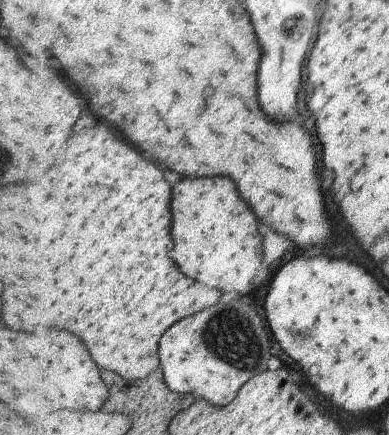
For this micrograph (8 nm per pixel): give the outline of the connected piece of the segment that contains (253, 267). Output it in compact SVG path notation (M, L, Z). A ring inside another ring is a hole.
M204 177L204 179L184 179L174 185L174 261L182 271L192 279L208 283L224 293L238 291L242 295L254 291L256 279L270 265L264 255L264 237L260 231L260 217L250 207L248 201L242 199L238 185L230 177Z

